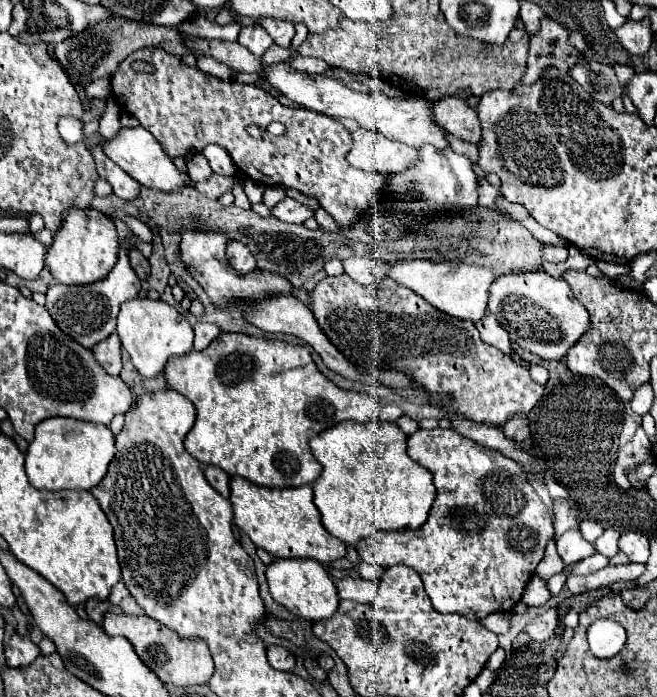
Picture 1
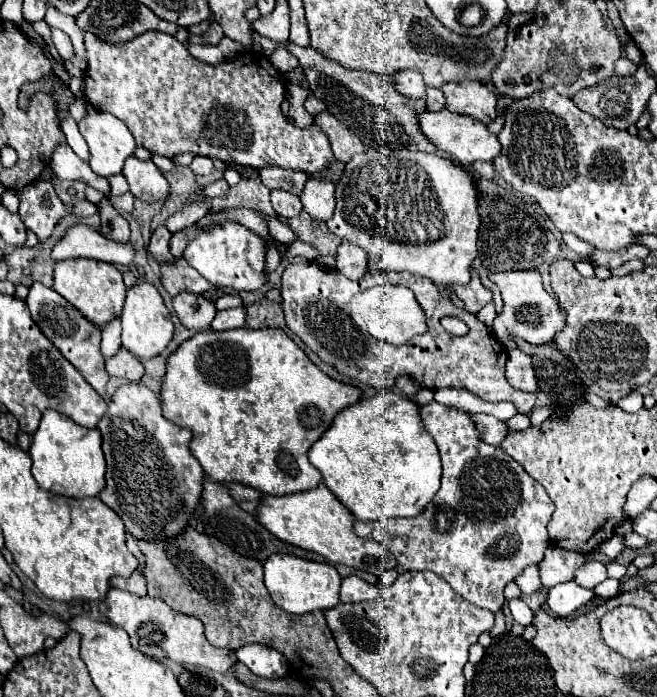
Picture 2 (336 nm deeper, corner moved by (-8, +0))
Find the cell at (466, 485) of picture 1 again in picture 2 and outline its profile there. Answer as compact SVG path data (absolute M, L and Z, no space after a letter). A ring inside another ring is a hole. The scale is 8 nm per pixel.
M433 401L421 407L421 421L441 453L441 489L419 517L381 519L375 523L357 521L355 533L363 539L373 539L385 545L403 571L429 569L441 575L465 601L491 613L497 613L505 605L505 585L515 581L527 565L541 563L543 559L545 547L549 547L547 523L553 515L553 501L549 499L545 489L515 459L511 459L501 447L487 445L481 435L477 435L477 427L467 411L449 409Z

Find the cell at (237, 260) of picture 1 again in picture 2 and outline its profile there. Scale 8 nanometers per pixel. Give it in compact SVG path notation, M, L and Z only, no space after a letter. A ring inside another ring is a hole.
M225 223L201 233L187 245L183 259L215 287L229 287L235 291L257 291L267 281L263 275L265 269L263 241L261 237L257 237L253 231L239 223Z

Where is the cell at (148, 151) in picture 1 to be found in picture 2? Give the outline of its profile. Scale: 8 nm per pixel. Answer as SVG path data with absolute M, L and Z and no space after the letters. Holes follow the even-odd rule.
M87 111L87 117L79 123L79 131L91 151L91 169L103 177L119 175L125 159L137 149L129 127L103 111Z

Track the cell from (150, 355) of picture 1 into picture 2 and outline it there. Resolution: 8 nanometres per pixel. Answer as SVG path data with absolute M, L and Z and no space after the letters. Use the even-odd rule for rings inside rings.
M137 283L135 287L127 289L127 299L123 305L121 321L123 321L121 343L127 351L131 351L141 361L161 355L161 351L173 341L173 335L175 335L175 325L171 321L171 313L165 307L163 297L151 283Z

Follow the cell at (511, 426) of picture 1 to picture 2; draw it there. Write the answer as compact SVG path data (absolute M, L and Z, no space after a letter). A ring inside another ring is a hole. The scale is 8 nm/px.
M485 413L473 415L473 421L477 423L477 429L481 431L483 441L489 445L501 445L505 435L509 433L509 427L503 421L495 419L493 415L485 415Z

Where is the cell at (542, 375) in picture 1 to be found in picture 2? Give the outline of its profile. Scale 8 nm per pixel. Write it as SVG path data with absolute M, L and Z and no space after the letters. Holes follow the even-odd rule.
M511 349L507 357L507 381L511 387L521 391L535 391L537 379L533 371L533 361L519 349Z

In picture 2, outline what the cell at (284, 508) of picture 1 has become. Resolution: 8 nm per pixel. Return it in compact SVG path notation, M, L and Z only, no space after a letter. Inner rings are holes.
M323 483L305 493L301 491L283 497L263 495L261 507L257 507L255 511L255 519L273 535L277 535L277 539L301 549L315 551L323 555L329 563L343 563L361 571L369 571L377 577L385 571L385 565L387 569L393 569L397 565L395 557L381 543L365 541L353 533L355 517L347 507L339 503L339 499Z

